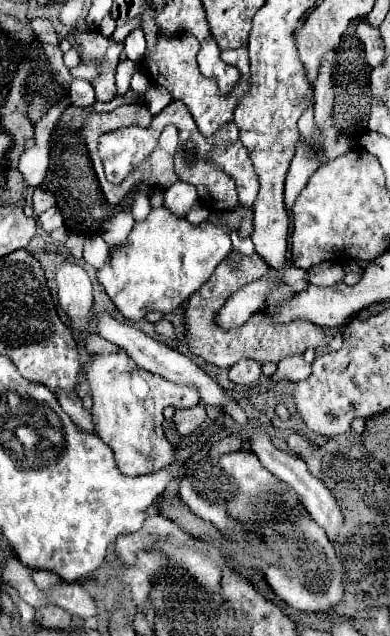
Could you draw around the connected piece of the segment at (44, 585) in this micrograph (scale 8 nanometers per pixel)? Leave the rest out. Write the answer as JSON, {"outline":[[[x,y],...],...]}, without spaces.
{"outline":[[[34,571],[32,579],[38,585],[38,589],[48,589],[48,585],[56,585],[60,581],[60,577],[56,577],[54,573],[48,573],[48,571]]]}

